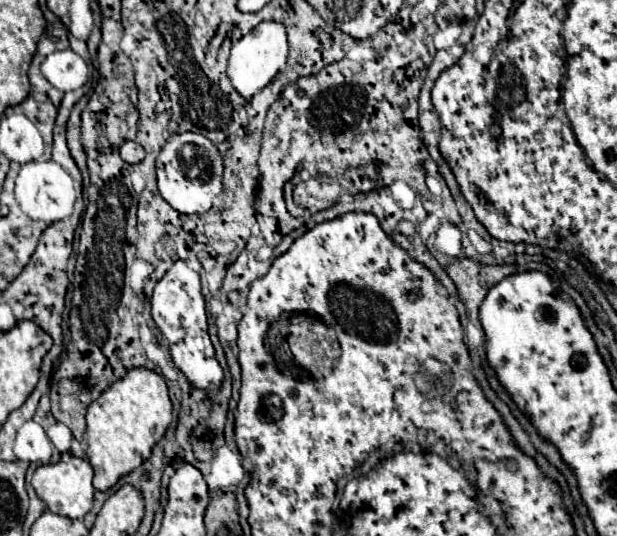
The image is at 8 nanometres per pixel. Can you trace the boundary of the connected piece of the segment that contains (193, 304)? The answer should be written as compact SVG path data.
M185 261L175 263L157 283L151 299L151 315L163 337L169 341L169 351L175 367L187 377L191 387L209 389L211 385L223 383L223 369L215 359L215 349L207 331L205 299L201 293L199 273L193 271Z

